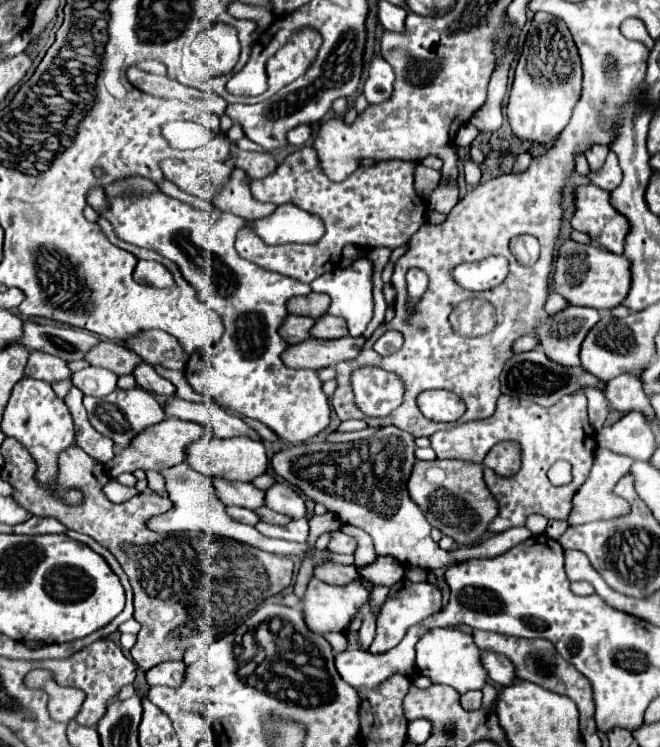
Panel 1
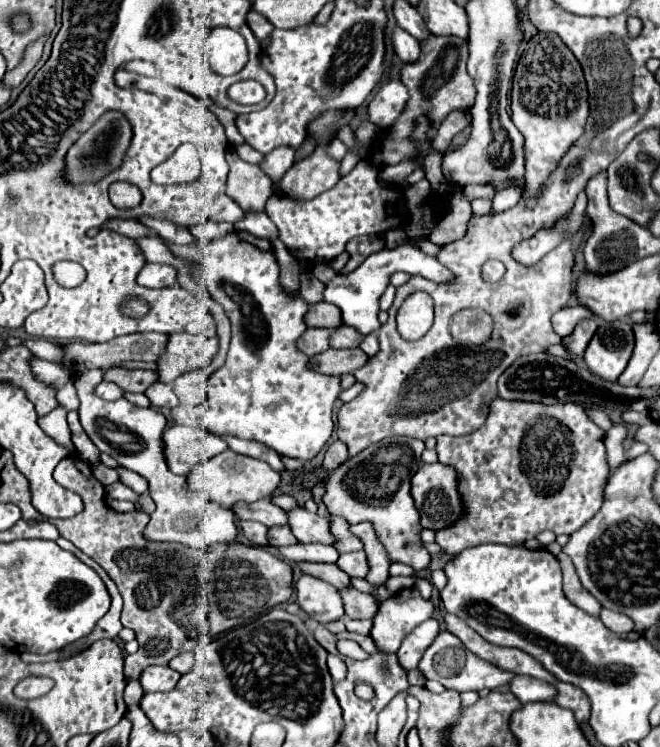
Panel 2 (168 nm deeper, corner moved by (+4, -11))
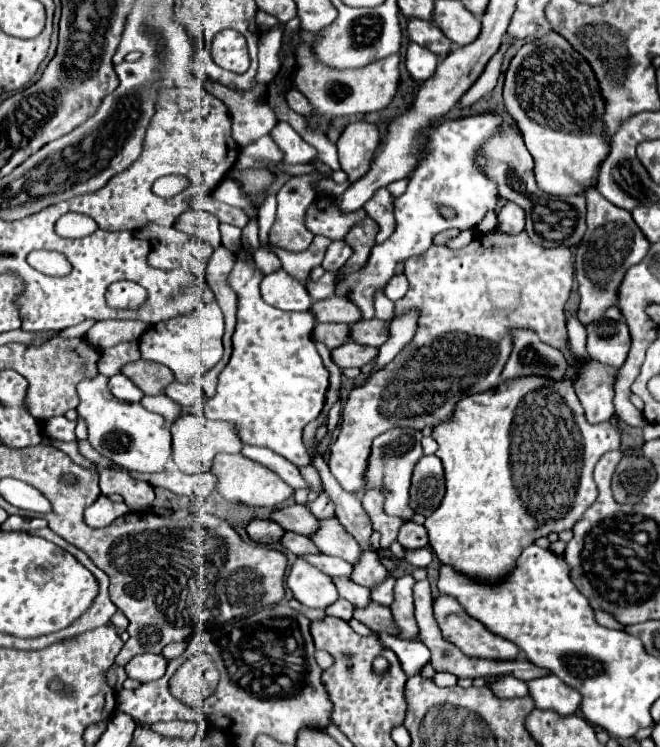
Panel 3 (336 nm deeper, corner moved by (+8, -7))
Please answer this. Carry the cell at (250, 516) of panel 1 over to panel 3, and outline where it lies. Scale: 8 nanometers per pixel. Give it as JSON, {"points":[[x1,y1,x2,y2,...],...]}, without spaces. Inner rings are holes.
{"points":[[253,519,247,525,247,533,255,543,275,543,281,541,285,535,285,529,279,523,273,523,271,519]]}

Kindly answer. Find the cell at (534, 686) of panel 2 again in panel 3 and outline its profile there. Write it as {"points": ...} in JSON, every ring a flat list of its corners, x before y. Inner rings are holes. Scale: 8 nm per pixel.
{"points":[[555,675,533,679,527,685,539,709,551,709,561,715,573,715,581,705,581,693]]}

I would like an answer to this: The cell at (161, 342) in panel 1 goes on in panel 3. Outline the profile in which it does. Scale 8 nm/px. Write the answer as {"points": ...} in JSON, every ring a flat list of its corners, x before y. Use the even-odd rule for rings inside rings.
{"points":[[137,341,113,345,113,347,105,349,105,353,103,353,101,361,99,361,99,373,105,375,105,377,111,377,111,375,119,373,123,365,127,365,131,361,137,361,137,359,141,359]]}

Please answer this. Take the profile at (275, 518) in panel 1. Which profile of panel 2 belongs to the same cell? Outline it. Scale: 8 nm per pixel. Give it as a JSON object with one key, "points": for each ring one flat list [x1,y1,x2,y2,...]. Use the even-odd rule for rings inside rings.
{"points":[[271,527,269,529,269,545,279,547,279,545,291,545,297,543,297,539,293,537,289,527]]}

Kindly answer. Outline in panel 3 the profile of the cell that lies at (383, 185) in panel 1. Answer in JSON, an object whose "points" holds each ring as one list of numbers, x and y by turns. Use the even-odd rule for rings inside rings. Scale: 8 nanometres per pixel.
{"points":[[319,199,307,211,307,227,311,233,319,233,329,237,331,241,343,239,347,231,365,217,367,213,355,211,349,215,339,213,339,199]]}

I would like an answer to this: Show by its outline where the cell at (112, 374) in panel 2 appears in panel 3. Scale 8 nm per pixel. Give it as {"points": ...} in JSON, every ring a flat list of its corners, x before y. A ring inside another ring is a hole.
{"points":[[145,359,127,363,121,373,127,375,145,395,161,395,163,387,167,387,175,381,175,375,171,369,167,369,165,365,159,365,159,363,145,361]]}

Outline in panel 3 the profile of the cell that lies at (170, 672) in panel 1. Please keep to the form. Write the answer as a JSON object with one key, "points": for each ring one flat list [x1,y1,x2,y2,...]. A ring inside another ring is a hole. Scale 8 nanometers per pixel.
{"points":[[143,653,143,655,135,655,127,665,125,671,131,679,135,681,153,681,163,677,167,667,167,659,163,655,153,655,153,653]]}

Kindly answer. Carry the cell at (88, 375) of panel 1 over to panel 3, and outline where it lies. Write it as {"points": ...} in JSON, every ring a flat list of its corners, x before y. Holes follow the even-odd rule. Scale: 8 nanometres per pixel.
{"points":[[121,373,109,379,109,389,121,401,141,401,143,399,143,391,139,391,139,387,135,387,135,383,131,383,131,379,125,379,125,375]]}

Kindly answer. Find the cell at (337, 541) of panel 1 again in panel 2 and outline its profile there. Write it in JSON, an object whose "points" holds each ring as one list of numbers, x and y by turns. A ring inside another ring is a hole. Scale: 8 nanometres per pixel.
{"points":[[355,551,355,553,343,553,337,559,337,567,341,571,345,571,351,577,365,577,367,575,367,559,363,551]]}

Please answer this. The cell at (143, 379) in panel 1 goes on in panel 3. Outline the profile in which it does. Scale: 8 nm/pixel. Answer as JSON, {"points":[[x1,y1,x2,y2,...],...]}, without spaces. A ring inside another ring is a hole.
{"points":[[175,381,165,389,165,395,183,407,191,407,191,405,197,407,197,405,203,405,207,401,205,391,199,385,191,385,191,383,183,385,183,383]]}

